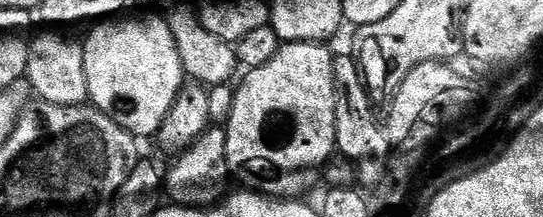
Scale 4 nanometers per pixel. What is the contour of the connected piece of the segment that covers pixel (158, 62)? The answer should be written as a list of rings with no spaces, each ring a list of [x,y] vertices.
[[[150,17],[147,21],[118,21],[122,19],[110,19],[105,23],[98,23],[93,26],[94,29],[87,35],[86,41],[82,45],[84,51],[84,75],[88,75],[88,91],[90,92],[90,101],[93,108],[107,113],[120,128],[127,129],[135,138],[141,137],[153,138],[157,134],[158,129],[164,123],[164,119],[168,115],[168,111],[174,105],[174,101],[178,98],[179,91],[184,87],[184,70],[182,60],[180,59],[180,51],[176,47],[176,39],[172,35],[169,24],[165,20],[161,21],[158,17]]]

